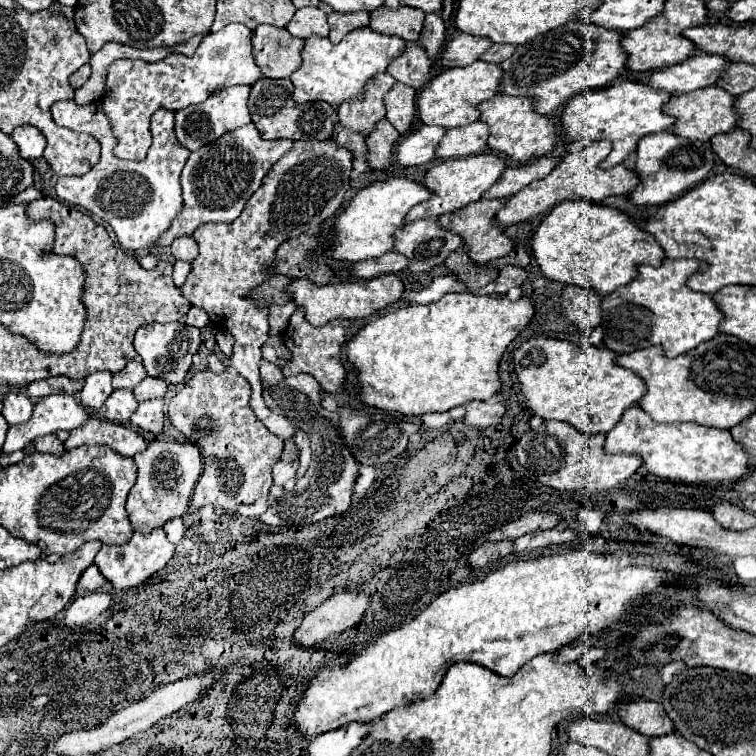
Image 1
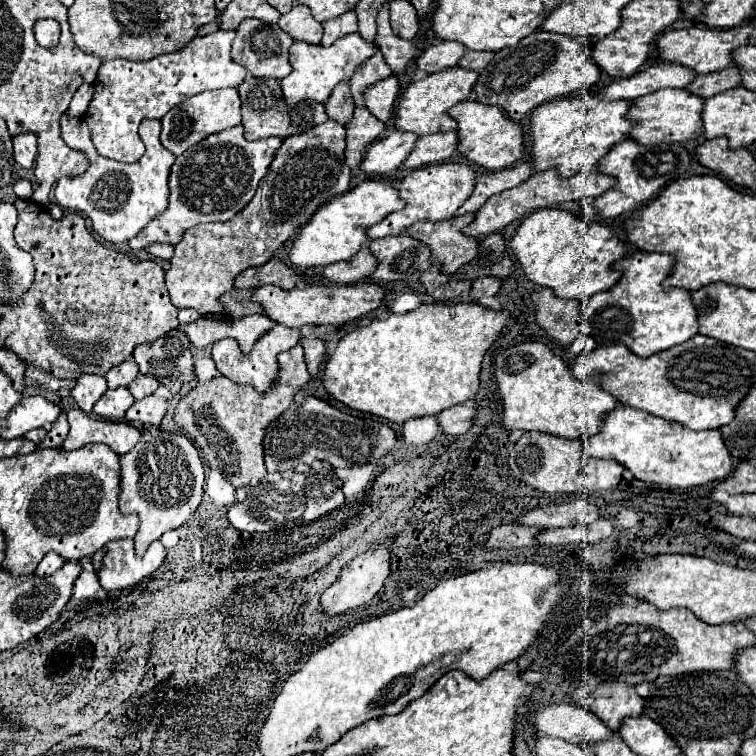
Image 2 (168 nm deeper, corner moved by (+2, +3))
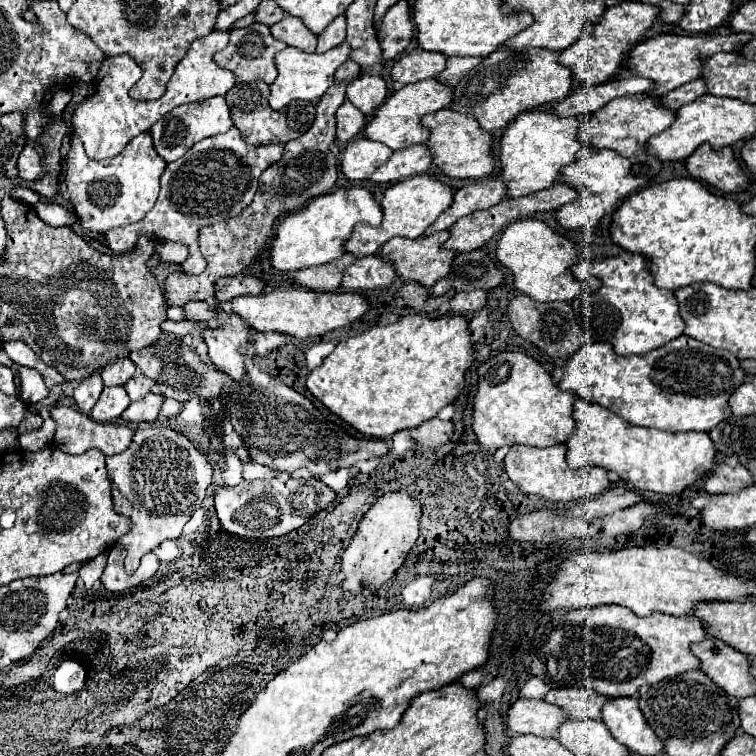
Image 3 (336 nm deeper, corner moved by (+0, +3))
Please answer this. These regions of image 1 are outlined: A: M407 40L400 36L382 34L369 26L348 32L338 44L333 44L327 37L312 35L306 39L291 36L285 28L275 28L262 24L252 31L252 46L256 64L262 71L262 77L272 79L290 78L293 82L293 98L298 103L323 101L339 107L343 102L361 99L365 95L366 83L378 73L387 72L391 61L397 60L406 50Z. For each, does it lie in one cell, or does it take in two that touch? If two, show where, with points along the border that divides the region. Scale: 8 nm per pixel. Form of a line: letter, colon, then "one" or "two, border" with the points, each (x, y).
A: two, border (305, 39), (301, 49), (301, 64), (290, 77)

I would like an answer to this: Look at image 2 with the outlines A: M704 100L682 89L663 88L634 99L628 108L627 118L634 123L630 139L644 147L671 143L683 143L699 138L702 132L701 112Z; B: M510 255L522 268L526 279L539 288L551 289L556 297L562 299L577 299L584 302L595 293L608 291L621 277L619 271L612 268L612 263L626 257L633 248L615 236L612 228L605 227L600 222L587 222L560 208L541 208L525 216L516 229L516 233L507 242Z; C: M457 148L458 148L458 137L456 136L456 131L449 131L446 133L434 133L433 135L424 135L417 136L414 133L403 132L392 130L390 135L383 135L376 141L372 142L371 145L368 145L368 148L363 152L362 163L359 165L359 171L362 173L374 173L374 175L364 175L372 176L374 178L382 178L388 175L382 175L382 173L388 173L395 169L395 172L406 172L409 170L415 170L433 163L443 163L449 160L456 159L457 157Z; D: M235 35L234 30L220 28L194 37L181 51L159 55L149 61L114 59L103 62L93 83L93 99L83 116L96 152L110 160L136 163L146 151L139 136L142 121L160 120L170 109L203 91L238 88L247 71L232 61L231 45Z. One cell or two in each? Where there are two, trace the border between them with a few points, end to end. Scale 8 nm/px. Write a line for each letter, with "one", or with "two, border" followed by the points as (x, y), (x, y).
A: one
B: one
C: two, border (417, 136), (410, 152), (399, 166), (399, 170)
D: one

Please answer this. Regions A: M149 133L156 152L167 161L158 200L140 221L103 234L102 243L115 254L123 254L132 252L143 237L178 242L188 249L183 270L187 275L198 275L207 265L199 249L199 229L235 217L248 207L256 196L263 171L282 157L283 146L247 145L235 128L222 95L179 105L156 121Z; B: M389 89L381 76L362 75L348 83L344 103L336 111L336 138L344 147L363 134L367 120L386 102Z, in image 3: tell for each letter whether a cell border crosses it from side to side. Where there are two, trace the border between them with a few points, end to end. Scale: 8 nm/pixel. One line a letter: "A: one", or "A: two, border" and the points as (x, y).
A: two, border (233, 126), (224, 132), (199, 140), (183, 155), (167, 163)
B: two, border (346, 99), (357, 108), (368, 118)

